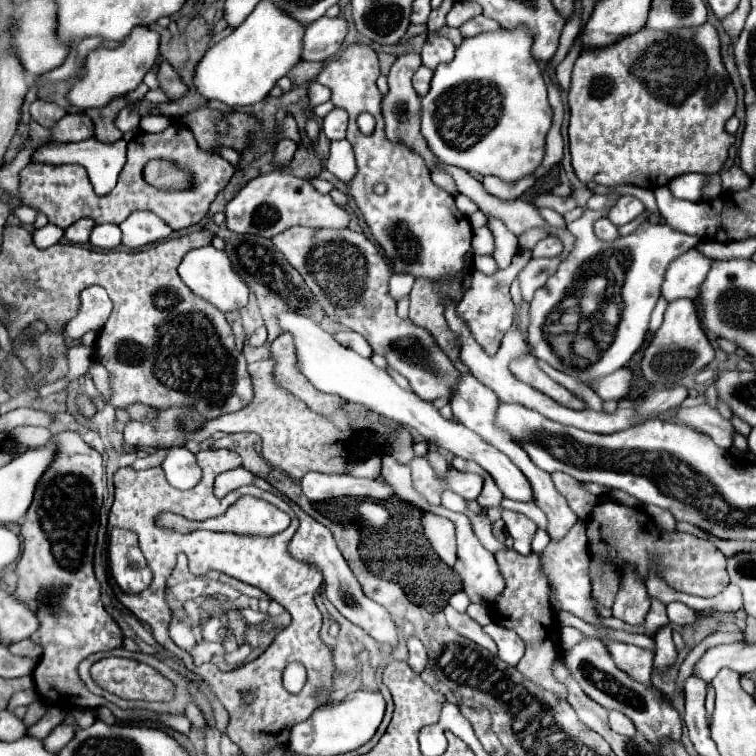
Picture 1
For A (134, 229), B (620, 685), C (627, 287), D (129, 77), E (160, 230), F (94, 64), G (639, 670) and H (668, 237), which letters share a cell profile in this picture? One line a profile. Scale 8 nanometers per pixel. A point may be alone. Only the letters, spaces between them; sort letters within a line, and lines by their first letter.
A E
B
C H
D F
G

